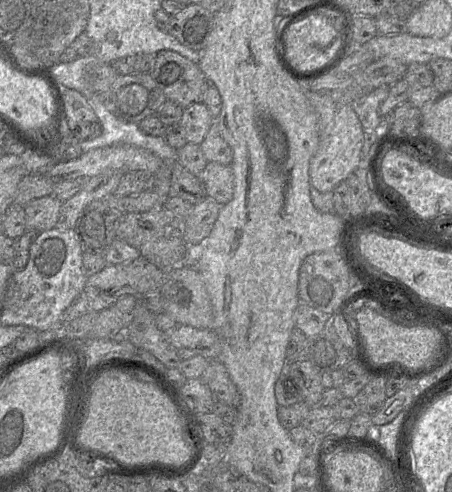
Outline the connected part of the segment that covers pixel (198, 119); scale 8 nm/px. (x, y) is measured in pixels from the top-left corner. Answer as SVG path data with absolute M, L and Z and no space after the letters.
M201 102L183 107L179 125L182 127L188 143L200 145L213 122L214 118L209 109Z

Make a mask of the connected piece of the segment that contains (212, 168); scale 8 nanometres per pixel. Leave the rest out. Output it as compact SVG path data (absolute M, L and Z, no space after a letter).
M208 162L198 177L204 188L206 197L212 199L220 206L232 199L234 177L230 165Z

